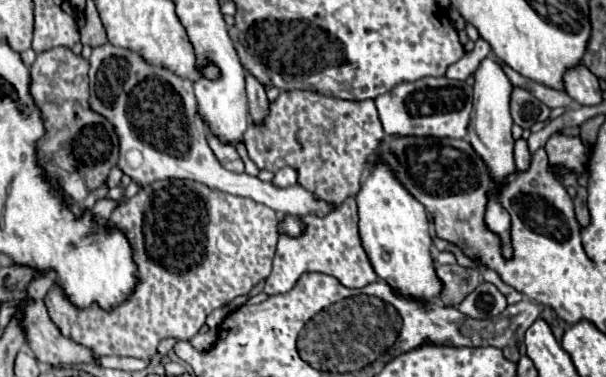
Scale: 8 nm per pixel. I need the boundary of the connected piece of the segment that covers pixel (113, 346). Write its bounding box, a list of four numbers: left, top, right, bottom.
[44,179,278,361]

